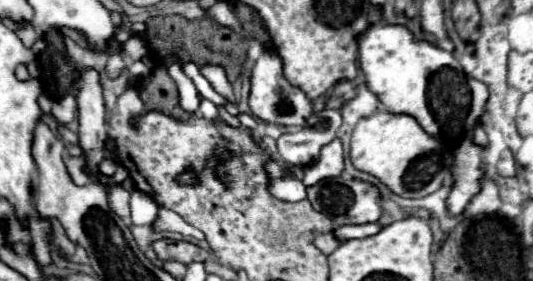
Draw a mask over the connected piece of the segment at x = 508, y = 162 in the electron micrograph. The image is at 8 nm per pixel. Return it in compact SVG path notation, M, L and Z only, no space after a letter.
M503 150L501 152L501 160L497 164L497 174L501 176L515 176L515 160L511 150Z

